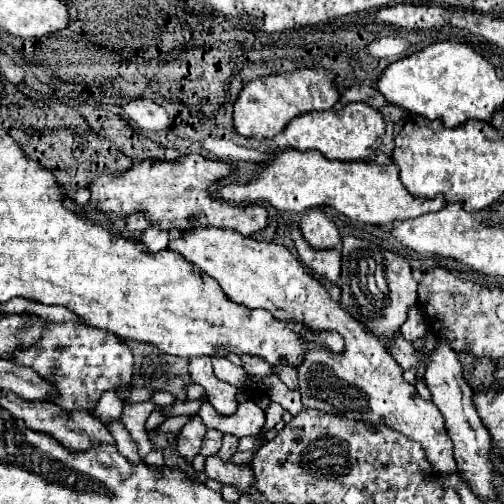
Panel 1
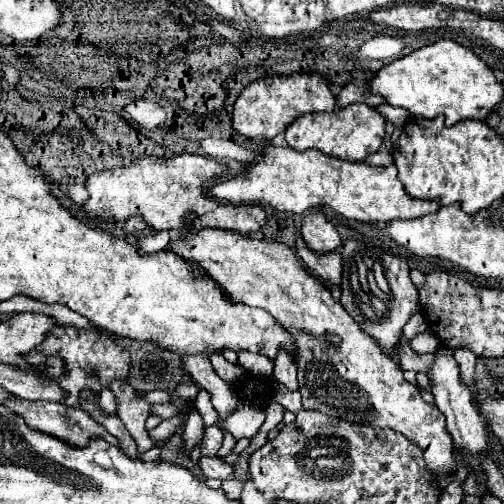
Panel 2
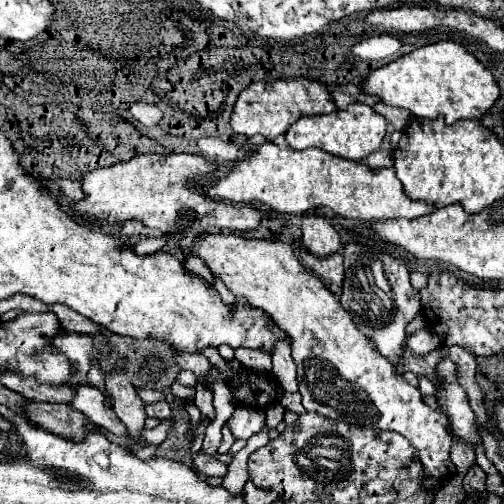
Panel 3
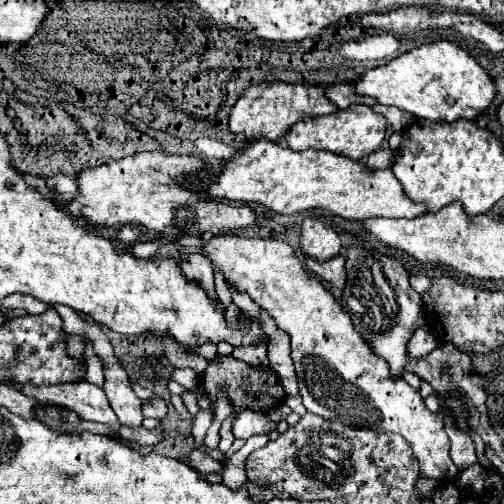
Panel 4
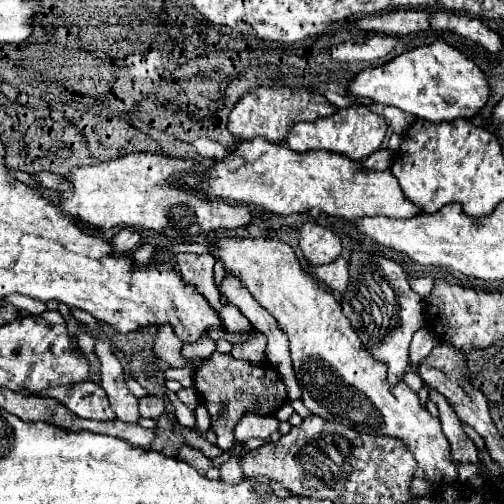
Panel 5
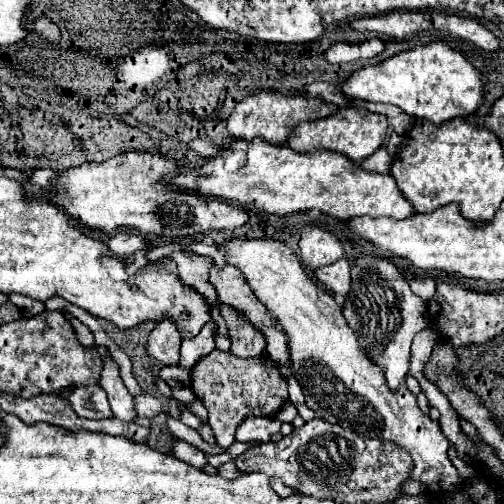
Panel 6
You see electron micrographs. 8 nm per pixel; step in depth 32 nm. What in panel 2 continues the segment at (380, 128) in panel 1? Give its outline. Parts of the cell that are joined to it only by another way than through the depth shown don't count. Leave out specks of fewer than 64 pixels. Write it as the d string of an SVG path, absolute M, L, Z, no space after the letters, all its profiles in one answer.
M348 104L346 108L336 108L334 112L316 112L316 114L304 114L296 118L286 128L286 142L294 150L306 150L306 148L318 148L326 156L350 160L350 162L364 162L370 154L374 154L384 138L384 126L386 120L376 108L370 108L368 104Z

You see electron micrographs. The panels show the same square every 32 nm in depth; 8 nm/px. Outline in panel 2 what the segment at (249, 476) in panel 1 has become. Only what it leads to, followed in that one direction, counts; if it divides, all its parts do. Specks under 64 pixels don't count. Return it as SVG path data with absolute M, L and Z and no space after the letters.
M204 456L200 462L200 470L204 472L206 478L220 478L220 480L230 480L234 476L234 468L226 462L222 462L218 456Z

